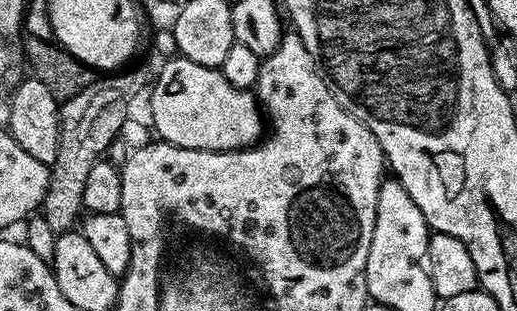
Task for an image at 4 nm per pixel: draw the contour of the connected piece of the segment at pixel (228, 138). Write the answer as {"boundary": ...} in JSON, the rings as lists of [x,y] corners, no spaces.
{"boundary":[[[182,56],[166,59],[158,67],[157,75],[150,87],[152,94],[154,132],[162,141],[194,150],[245,150],[256,145],[265,134],[265,114],[261,103],[251,90],[242,90],[229,80],[225,80],[222,69],[213,66],[202,66]]]}

